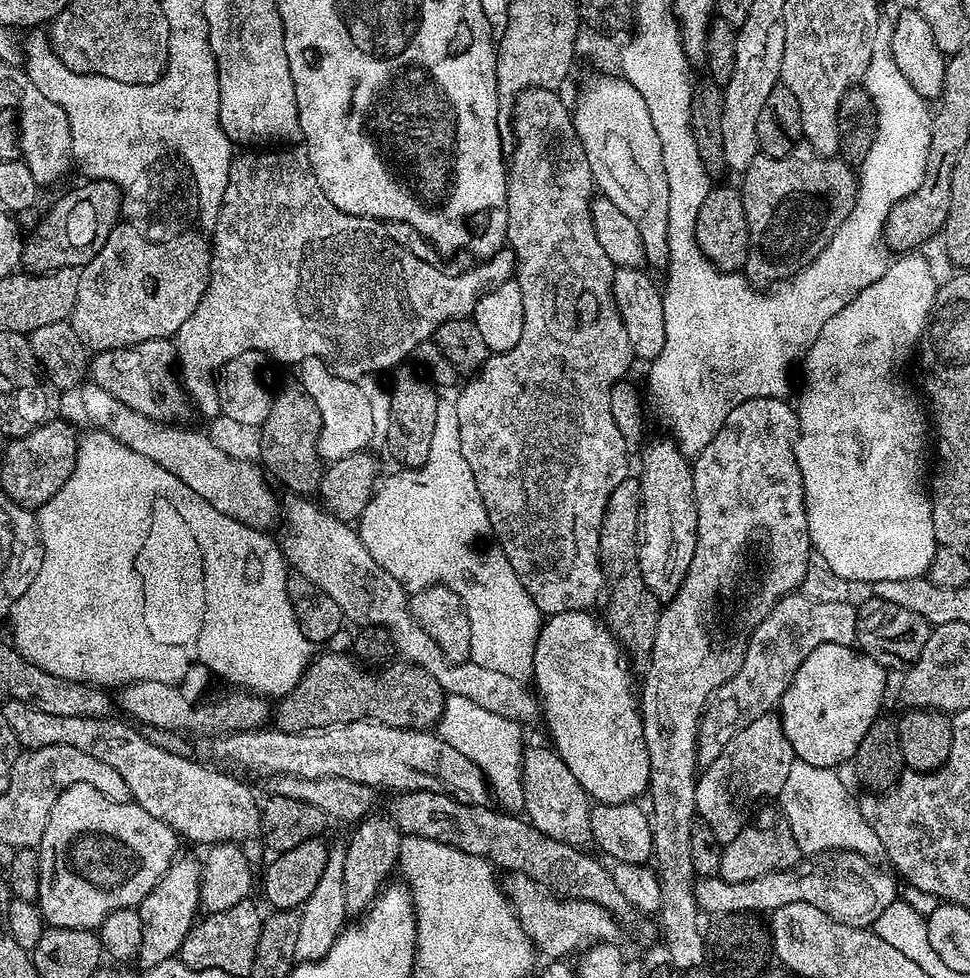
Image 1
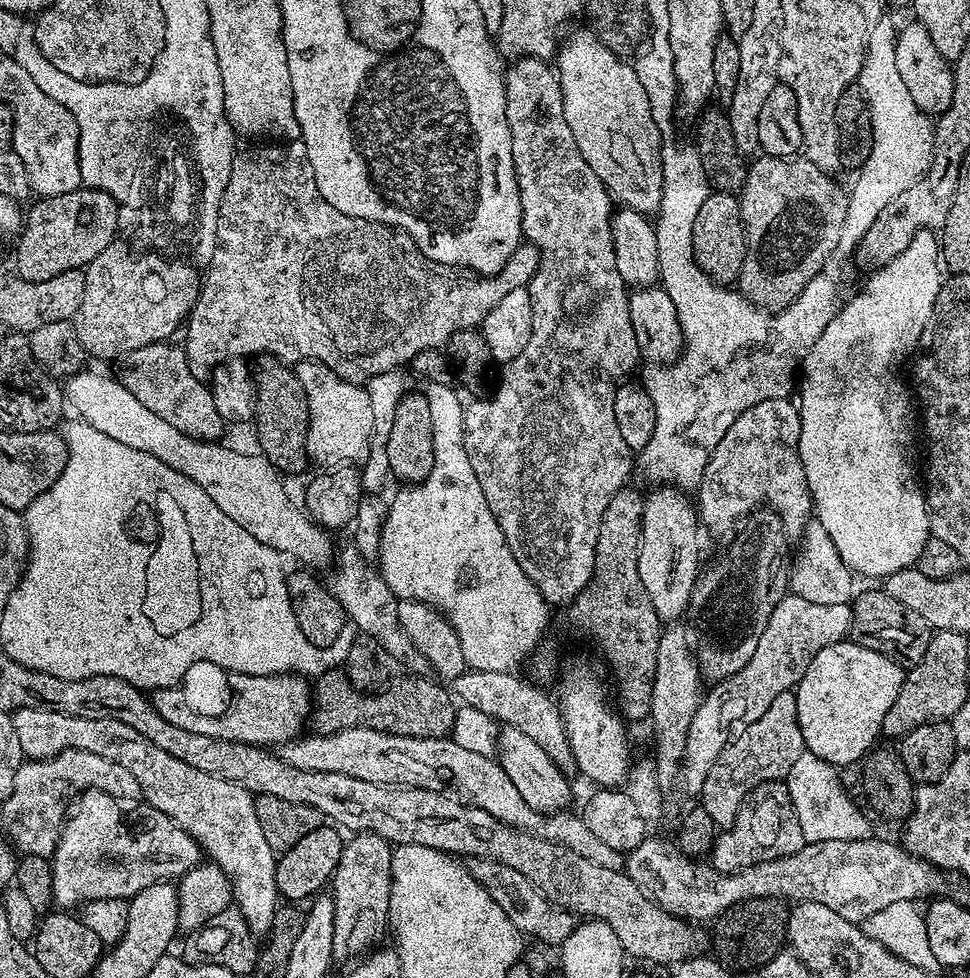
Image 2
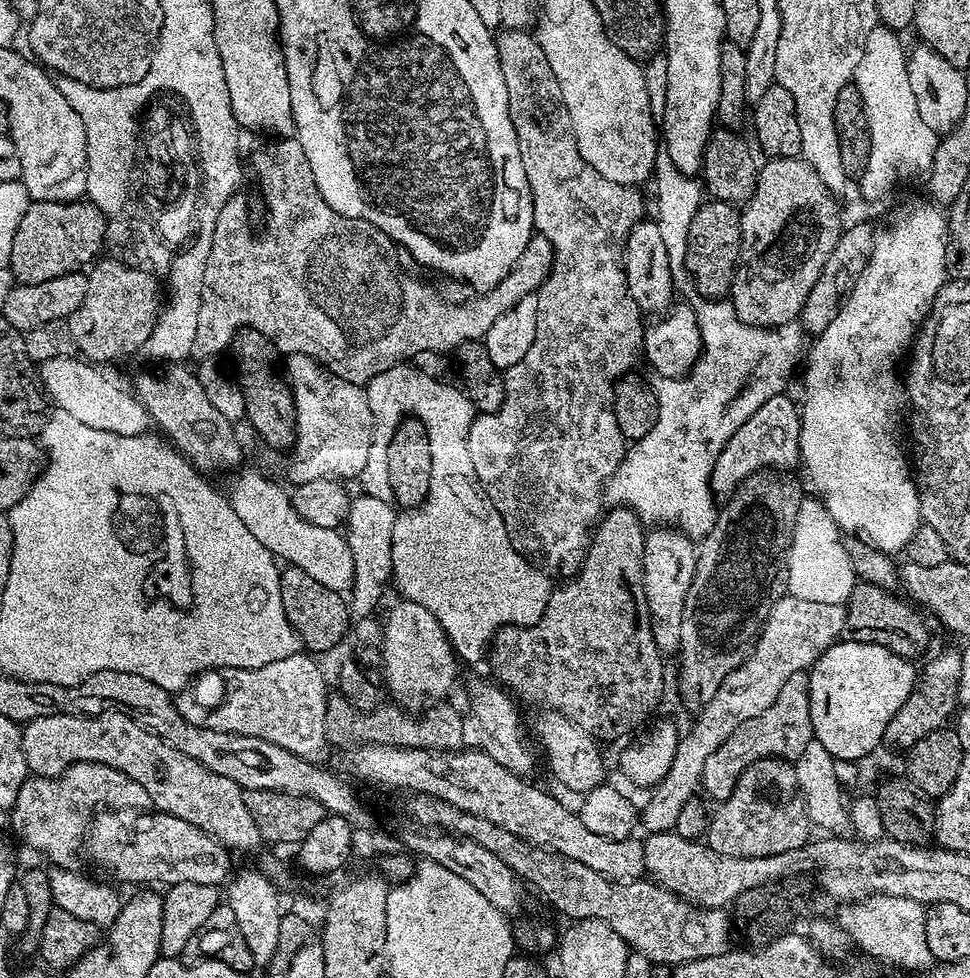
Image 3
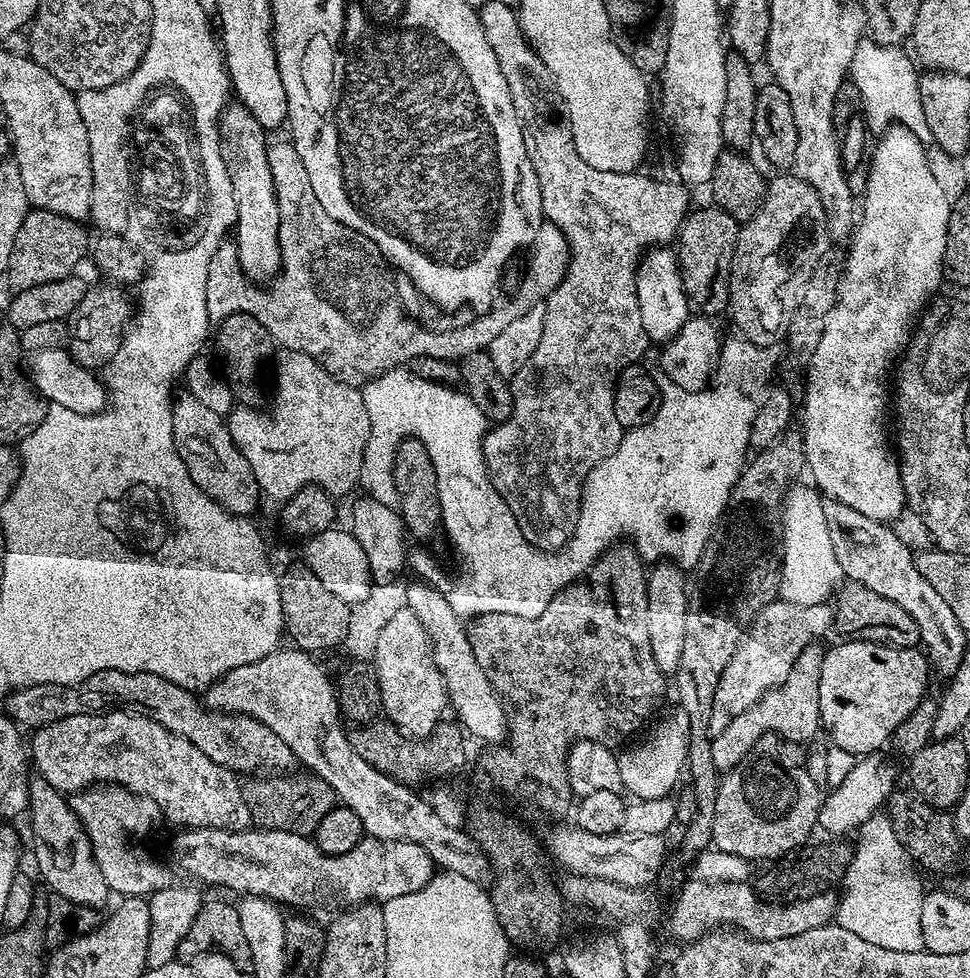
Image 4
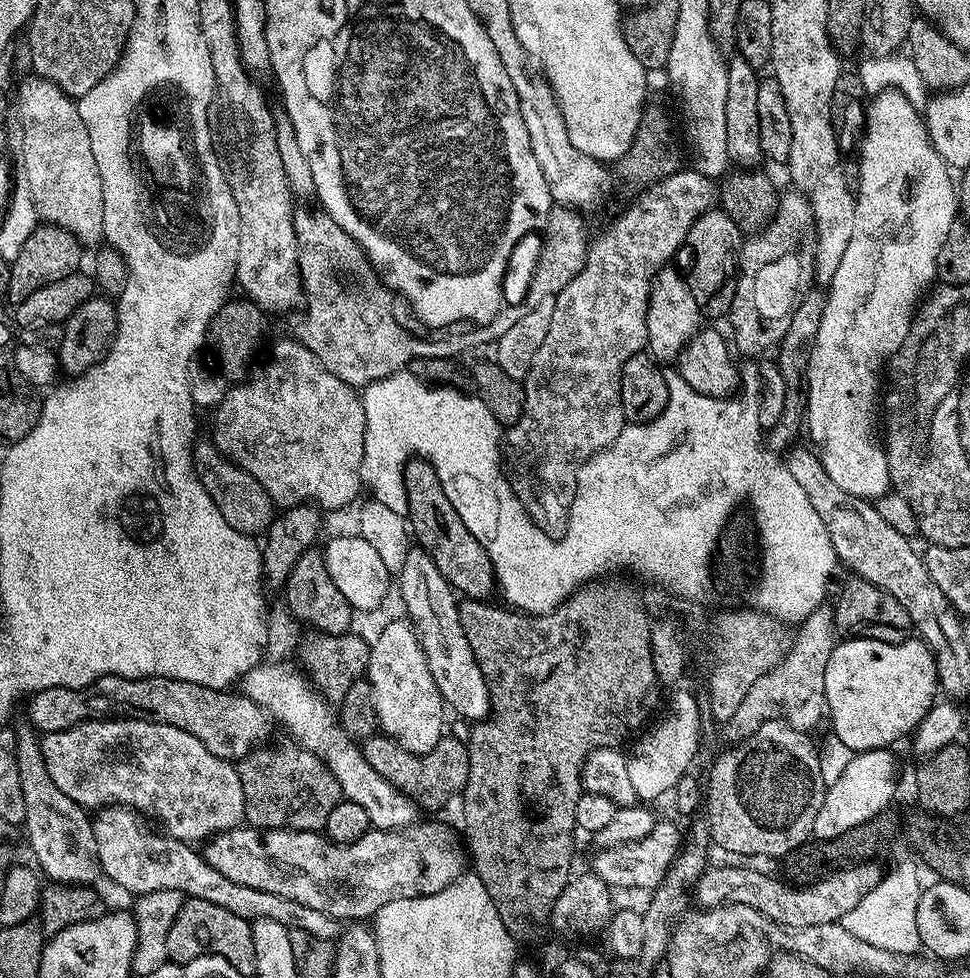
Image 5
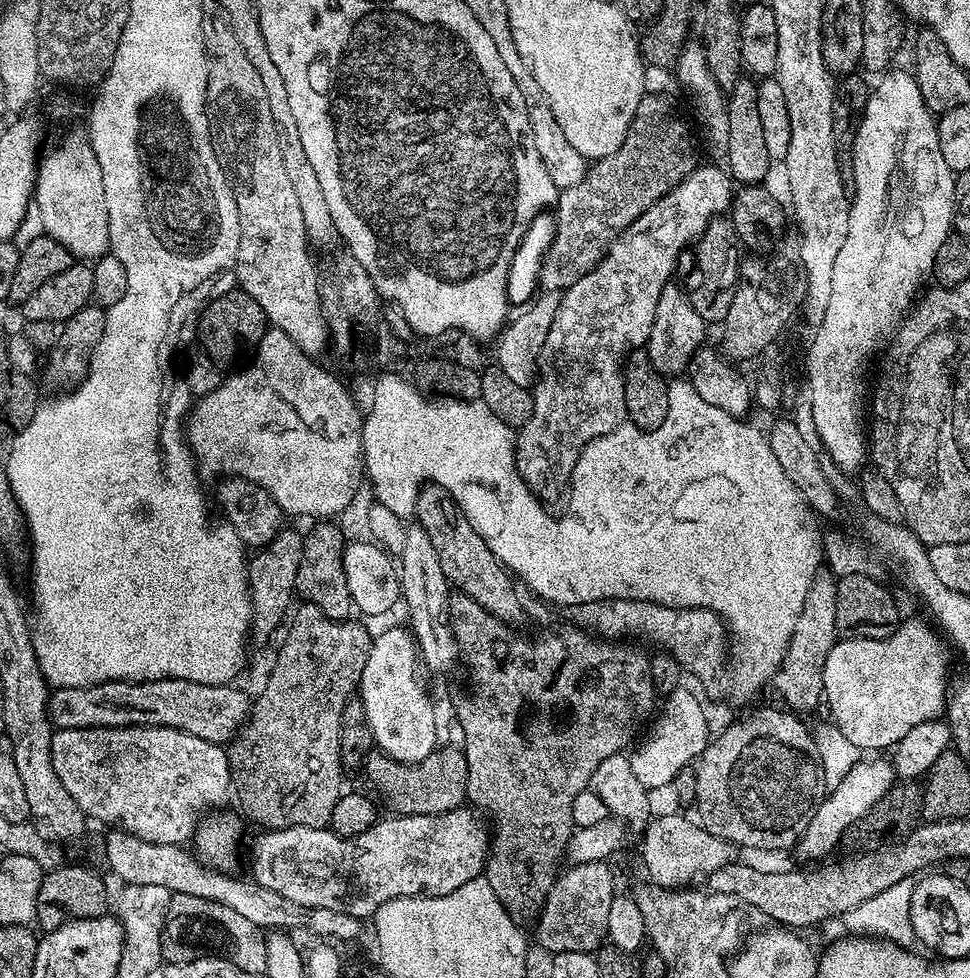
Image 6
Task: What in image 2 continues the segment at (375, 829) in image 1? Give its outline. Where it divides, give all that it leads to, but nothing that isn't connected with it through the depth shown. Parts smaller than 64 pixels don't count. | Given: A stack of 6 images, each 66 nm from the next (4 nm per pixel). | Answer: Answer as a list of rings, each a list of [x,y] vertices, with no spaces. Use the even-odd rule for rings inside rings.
[[[373,832],[355,833],[345,843],[335,874],[330,881],[330,895],[334,902],[331,952],[335,961],[363,955],[362,952],[376,943],[384,930],[387,931],[390,922],[388,914],[392,889],[392,849],[387,840]]]

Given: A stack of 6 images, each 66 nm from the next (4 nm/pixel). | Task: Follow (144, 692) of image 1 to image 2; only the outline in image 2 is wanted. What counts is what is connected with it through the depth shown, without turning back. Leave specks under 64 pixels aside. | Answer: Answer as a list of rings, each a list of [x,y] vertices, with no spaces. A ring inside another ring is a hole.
[[[195,667],[187,668],[184,672],[184,677],[178,681],[174,686],[170,686],[169,688],[158,688],[155,689],[151,693],[150,699],[152,701],[152,707],[158,710],[158,714],[162,714],[162,718],[166,718],[166,722],[171,722],[173,726],[182,726],[182,730],[190,730],[190,734],[206,734],[210,738],[214,738],[215,740],[236,740],[240,744],[254,744],[257,746],[283,746],[299,737],[301,735],[300,732],[304,728],[304,723],[307,725],[309,723],[312,710],[314,707],[314,692],[310,687],[309,681],[308,684],[303,679],[305,678],[300,674],[281,674],[278,676],[267,676],[265,674],[235,674],[234,682],[236,685],[232,688],[232,693],[228,696],[228,705],[225,706],[224,709],[221,710],[217,716],[212,716],[212,712],[208,708],[204,708],[204,696],[208,696],[212,692],[212,684],[207,680],[204,676],[199,676],[197,669]]]

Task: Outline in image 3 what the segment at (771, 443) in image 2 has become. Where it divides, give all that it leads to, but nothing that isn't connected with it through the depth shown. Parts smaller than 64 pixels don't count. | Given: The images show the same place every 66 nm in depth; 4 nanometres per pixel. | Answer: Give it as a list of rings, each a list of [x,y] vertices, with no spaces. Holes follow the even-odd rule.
[[[781,394],[766,398],[750,418],[726,442],[712,477],[712,491],[717,497],[728,498],[735,493],[747,476],[753,476],[765,470],[792,470],[801,463],[800,458],[800,408],[788,397]]]

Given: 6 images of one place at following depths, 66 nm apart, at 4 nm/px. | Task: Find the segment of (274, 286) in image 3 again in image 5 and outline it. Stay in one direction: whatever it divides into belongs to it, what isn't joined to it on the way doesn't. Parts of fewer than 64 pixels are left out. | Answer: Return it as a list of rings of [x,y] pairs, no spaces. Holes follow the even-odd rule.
[[[563,206],[553,207],[542,229],[544,245],[540,248],[536,269],[528,280],[528,297],[525,298],[524,305],[516,304],[513,308],[501,307],[500,312],[490,323],[473,327],[468,330],[472,332],[466,333],[465,336],[452,336],[449,340],[423,340],[425,338],[423,335],[408,332],[402,326],[398,326],[398,322],[394,322],[393,293],[380,281],[380,276],[374,270],[372,263],[368,261],[362,246],[358,246],[358,242],[354,242],[354,238],[346,234],[346,230],[342,230],[342,226],[338,226],[338,222],[334,222],[334,218],[330,218],[327,212],[315,211],[297,207],[292,214],[296,231],[300,280],[304,284],[302,305],[304,317],[301,318],[300,324],[293,326],[291,335],[298,338],[300,344],[306,346],[306,350],[313,352],[318,362],[322,362],[322,366],[330,370],[330,374],[342,378],[342,382],[346,382],[351,388],[357,390],[362,390],[368,384],[378,382],[390,374],[407,369],[408,364],[418,358],[446,358],[447,356],[456,358],[461,355],[459,352],[464,352],[467,348],[476,348],[479,344],[495,345],[500,336],[506,334],[506,330],[510,330],[510,326],[514,326],[518,318],[522,318],[526,309],[553,299],[580,273],[588,257],[590,243],[590,235],[588,236],[587,230],[584,229],[584,220],[580,217],[583,215],[579,211]]]

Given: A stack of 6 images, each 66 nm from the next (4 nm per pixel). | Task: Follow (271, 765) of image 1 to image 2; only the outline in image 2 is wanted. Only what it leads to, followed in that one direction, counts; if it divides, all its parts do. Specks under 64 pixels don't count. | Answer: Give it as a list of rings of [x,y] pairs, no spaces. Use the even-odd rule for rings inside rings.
[[[367,726],[347,728],[329,736],[311,735],[306,740],[297,738],[283,745],[278,755],[286,762],[298,766],[300,770],[326,770],[334,774],[350,774],[350,778],[362,778],[362,782],[429,788],[478,810],[486,810],[486,814],[494,814],[498,822],[541,836],[543,840],[558,842],[574,850],[574,854],[582,854],[582,858],[589,862],[606,866],[606,870],[621,870],[625,867],[625,853],[601,842],[586,826],[583,815],[574,816],[570,810],[547,814],[534,810],[522,800],[522,794],[518,794],[518,786],[510,782],[510,774],[506,774],[499,759],[483,756],[474,750],[465,750],[451,738],[399,736]]]

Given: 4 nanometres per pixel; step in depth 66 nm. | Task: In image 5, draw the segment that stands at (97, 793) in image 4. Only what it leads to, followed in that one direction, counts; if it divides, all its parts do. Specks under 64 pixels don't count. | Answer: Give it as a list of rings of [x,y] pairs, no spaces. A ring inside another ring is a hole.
[[[124,804],[107,805],[92,816],[101,873],[109,876],[118,887],[136,896],[154,890],[178,890],[193,900],[214,902],[214,906],[222,906],[222,910],[230,910],[230,914],[238,914],[243,920],[274,918],[274,922],[282,922],[288,929],[306,930],[306,934],[314,934],[314,938],[323,940],[335,941],[341,933],[341,921],[330,914],[310,910],[310,906],[302,906],[302,902],[294,902],[294,898],[282,898],[282,894],[266,894],[266,890],[238,886],[238,882],[230,882],[230,878],[218,874],[218,870],[207,864],[203,855],[192,849],[195,847],[191,843],[175,840],[160,830],[152,832],[148,823],[147,815]]]

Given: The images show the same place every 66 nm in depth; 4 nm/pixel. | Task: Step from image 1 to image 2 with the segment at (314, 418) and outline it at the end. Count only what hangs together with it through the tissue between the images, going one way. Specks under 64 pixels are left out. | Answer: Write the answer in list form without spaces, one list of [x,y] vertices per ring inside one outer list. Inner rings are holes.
[[[261,352],[255,360],[251,370],[252,384],[256,388],[254,425],[256,424],[256,440],[260,443],[259,451],[281,474],[300,472],[310,464],[306,450],[308,433],[306,390],[302,390],[302,382],[298,382],[295,371],[277,356]]]

